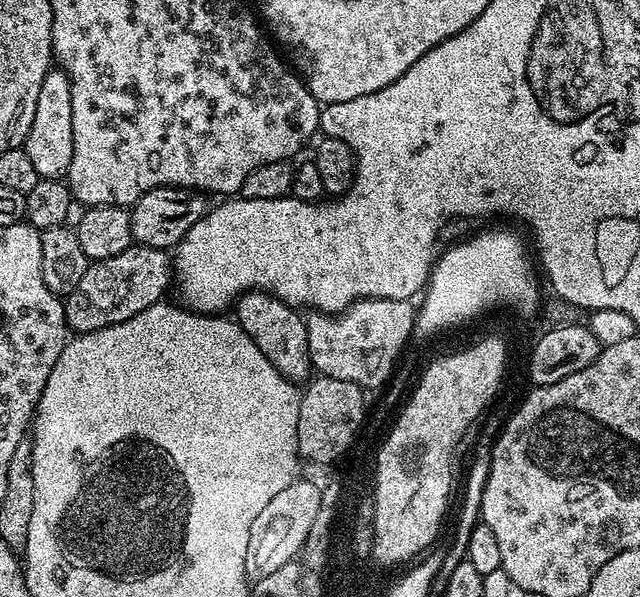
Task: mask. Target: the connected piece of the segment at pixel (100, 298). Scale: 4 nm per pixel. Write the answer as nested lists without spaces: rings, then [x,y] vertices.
[[[132,244],[116,256],[93,261],[86,268],[82,280],[78,280],[78,284],[74,284],[74,288],[63,299],[67,329],[79,336],[119,322],[127,324],[135,314],[142,313],[165,297],[164,289],[173,274],[174,266],[169,251],[153,246]]]

